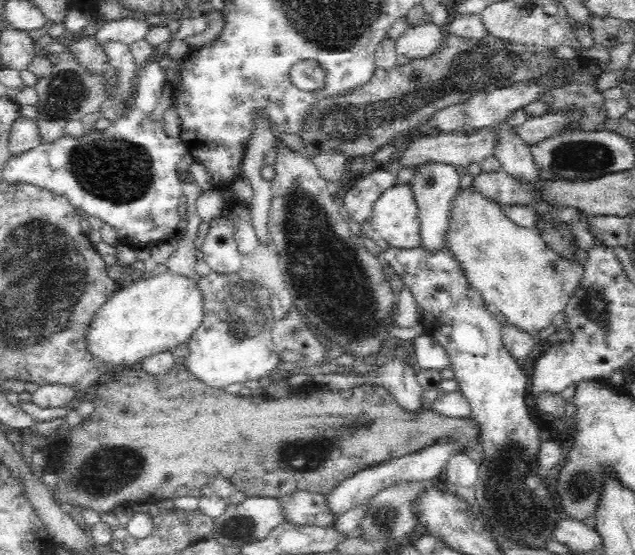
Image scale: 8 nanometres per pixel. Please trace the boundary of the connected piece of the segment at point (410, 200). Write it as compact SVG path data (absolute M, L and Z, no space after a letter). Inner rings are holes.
M410 183L397 184L392 187L392 190L384 193L376 201L369 221L376 236L386 241L390 248L408 251L422 247L423 239L421 239L419 212L414 196L412 196L412 190L410 190Z

